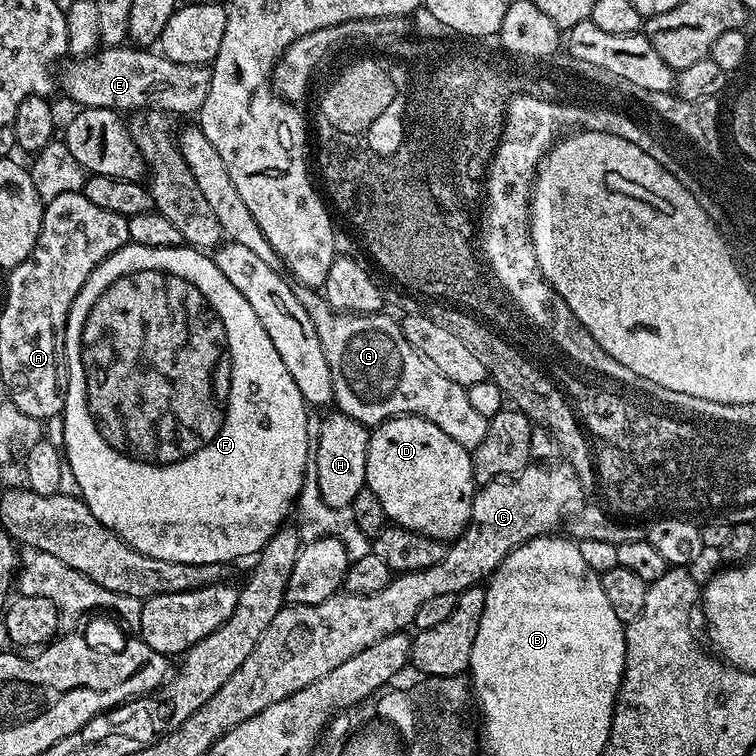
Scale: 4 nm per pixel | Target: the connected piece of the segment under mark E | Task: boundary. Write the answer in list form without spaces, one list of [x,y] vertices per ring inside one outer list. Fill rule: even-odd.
[[[128,44],[102,48],[97,54],[83,57],[80,64],[82,70],[70,70],[61,77],[60,88],[76,106],[83,108],[115,112],[159,110],[172,116],[195,115],[210,92],[212,70],[209,65],[168,59],[163,53],[148,48]]]

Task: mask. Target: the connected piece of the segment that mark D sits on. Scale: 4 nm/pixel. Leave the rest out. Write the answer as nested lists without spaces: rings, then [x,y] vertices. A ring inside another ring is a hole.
[[[396,416],[371,429],[366,450],[367,488],[378,494],[389,521],[421,532],[435,540],[451,542],[468,529],[478,487],[472,473],[472,454],[458,446],[450,434],[421,416]]]

